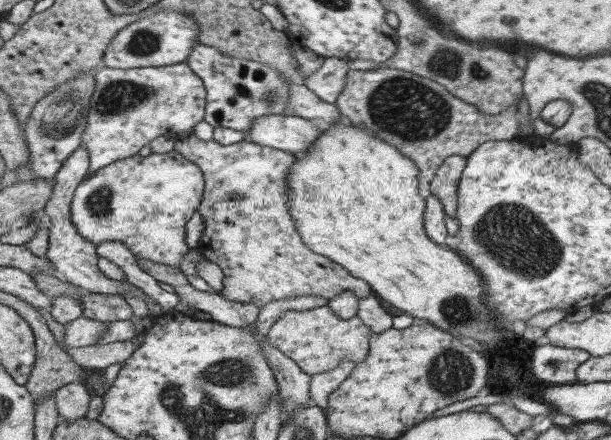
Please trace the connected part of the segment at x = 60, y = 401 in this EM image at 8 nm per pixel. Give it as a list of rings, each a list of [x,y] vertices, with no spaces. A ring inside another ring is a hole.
[[[72,381],[69,384],[61,385],[54,393],[55,410],[59,419],[64,422],[75,422],[77,418],[84,418],[89,406],[89,396],[83,383]]]

